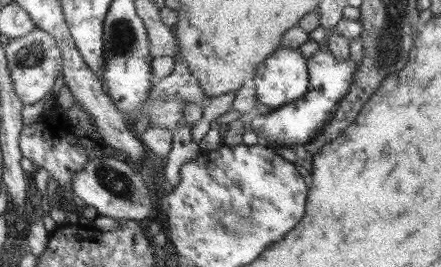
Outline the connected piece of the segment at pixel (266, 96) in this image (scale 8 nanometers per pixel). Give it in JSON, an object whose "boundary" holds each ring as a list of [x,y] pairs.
{"boundary":[[[280,47],[260,64],[259,70],[256,71],[251,82],[254,84],[255,94],[257,94],[259,102],[273,110],[306,95],[311,88],[309,76],[308,58],[305,58],[300,49]]]}

